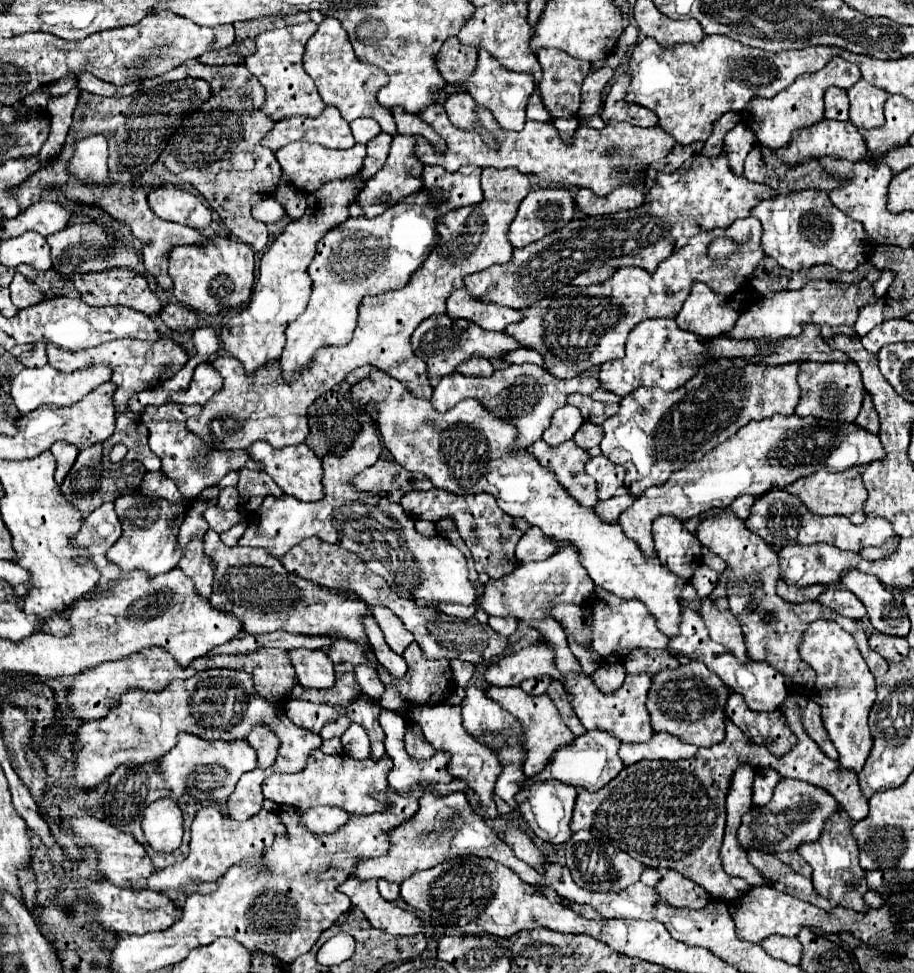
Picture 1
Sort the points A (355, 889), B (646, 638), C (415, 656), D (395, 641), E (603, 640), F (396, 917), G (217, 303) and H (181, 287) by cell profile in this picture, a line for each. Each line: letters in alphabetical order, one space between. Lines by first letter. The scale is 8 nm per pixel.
A F
B E
C
D
G H

